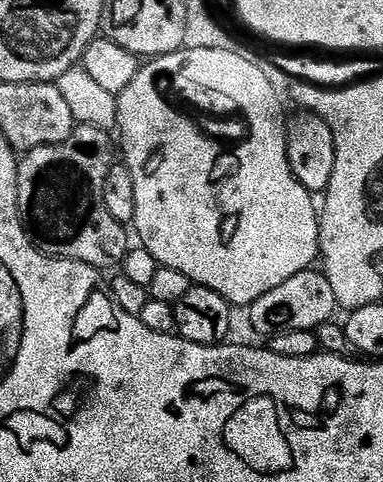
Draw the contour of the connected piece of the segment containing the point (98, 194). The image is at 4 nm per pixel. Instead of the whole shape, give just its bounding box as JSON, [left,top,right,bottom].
[19,124,129,272]

